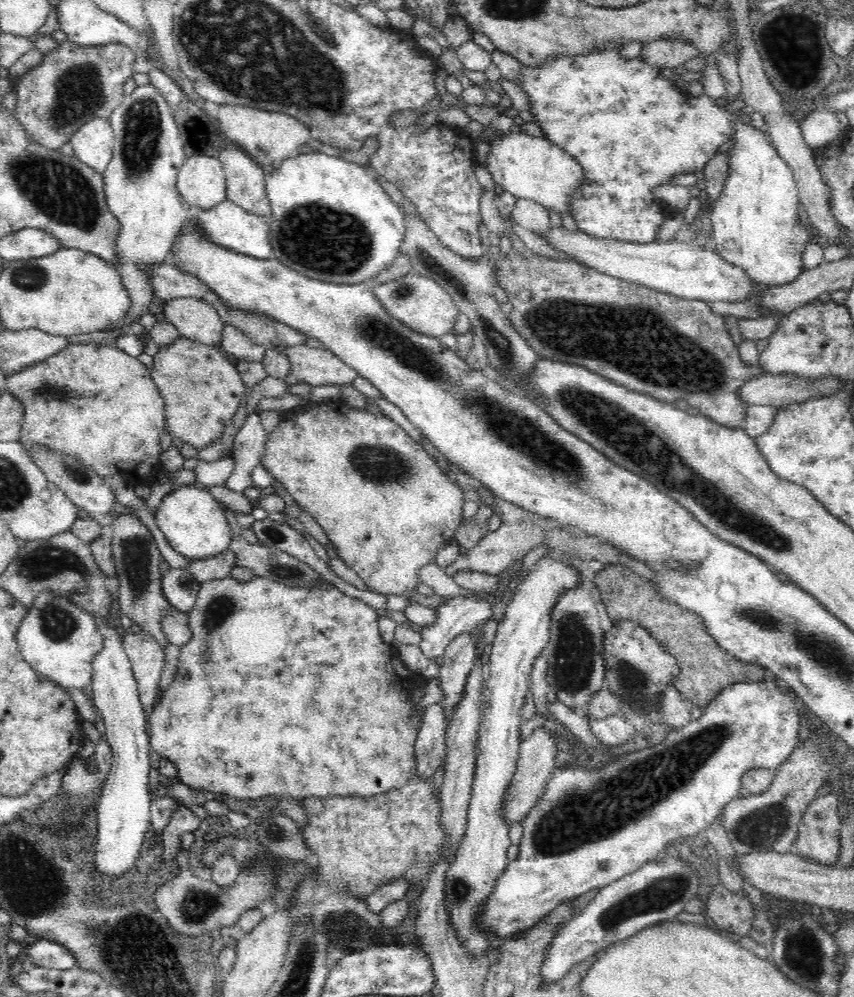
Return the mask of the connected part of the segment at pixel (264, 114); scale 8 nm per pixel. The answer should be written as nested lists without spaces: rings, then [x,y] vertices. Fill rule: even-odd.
[[[220,105],[215,121],[220,124],[220,130],[226,138],[236,142],[248,156],[260,165],[270,166],[272,164],[276,167],[286,158],[298,156],[301,151],[307,150],[306,142],[311,137],[308,127],[297,118],[250,106]]]

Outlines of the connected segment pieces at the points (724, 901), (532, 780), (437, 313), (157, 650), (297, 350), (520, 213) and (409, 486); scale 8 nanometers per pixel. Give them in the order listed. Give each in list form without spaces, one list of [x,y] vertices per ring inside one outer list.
[[[722,883],[714,887],[706,903],[707,919],[723,933],[748,935],[754,924],[755,909],[748,894],[732,893]]]
[[[550,726],[535,728],[533,732],[520,743],[520,752],[518,752],[518,766],[516,774],[510,782],[510,788],[504,798],[504,821],[511,826],[514,822],[519,823],[525,816],[537,805],[538,799],[543,794],[544,788],[554,771],[556,762],[556,742],[555,733]]]
[[[414,272],[386,284],[376,284],[372,286],[372,289],[378,302],[382,303],[384,311],[388,311],[390,315],[394,316],[394,319],[404,323],[406,327],[430,337],[440,338],[444,334],[452,332],[458,312],[461,311],[458,309],[456,301],[446,294],[444,287],[439,285],[438,281]]]
[[[143,630],[125,632],[123,646],[137,680],[141,704],[143,708],[150,708],[156,702],[158,684],[164,670],[164,648]]]
[[[302,344],[285,348],[283,352],[289,358],[291,374],[312,387],[352,385],[359,376],[326,348]]]
[[[528,198],[517,199],[510,216],[516,223],[520,223],[528,230],[532,230],[538,236],[542,236],[550,230],[549,210],[534,200]]]
[[[340,398],[331,404],[308,403],[293,419],[281,418],[279,426],[267,436],[268,445],[266,454],[264,454],[265,459],[260,463],[264,463],[264,467],[274,477],[272,488],[275,490],[275,486],[283,486],[292,499],[312,515],[327,534],[338,557],[341,557],[352,570],[355,570],[358,576],[375,592],[385,595],[400,595],[408,592],[408,590],[414,590],[420,584],[418,570],[426,564],[435,563],[438,550],[452,542],[456,530],[465,520],[463,508],[466,500],[463,491],[458,487],[458,483],[448,480],[448,475],[444,473],[434,459],[430,458],[430,454],[424,450],[422,444],[414,442],[396,422],[384,414],[372,414],[366,409],[350,408]]]

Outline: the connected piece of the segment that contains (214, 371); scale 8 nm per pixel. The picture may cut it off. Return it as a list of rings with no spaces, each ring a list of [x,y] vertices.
[[[180,337],[153,356],[152,381],[158,387],[165,403],[165,431],[172,438],[179,438],[182,443],[189,444],[200,452],[217,442],[224,434],[237,430],[235,427],[240,422],[240,412],[245,400],[246,391],[240,372],[235,364],[230,361],[223,351],[216,347],[204,345],[196,341]]]

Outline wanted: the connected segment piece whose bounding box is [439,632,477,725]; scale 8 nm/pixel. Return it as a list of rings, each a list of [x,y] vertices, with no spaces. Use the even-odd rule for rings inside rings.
[[[463,632],[447,647],[443,663],[439,664],[439,680],[445,692],[445,699],[440,703],[444,707],[448,725],[456,705],[463,697],[469,670],[475,663],[476,650],[473,635]]]

